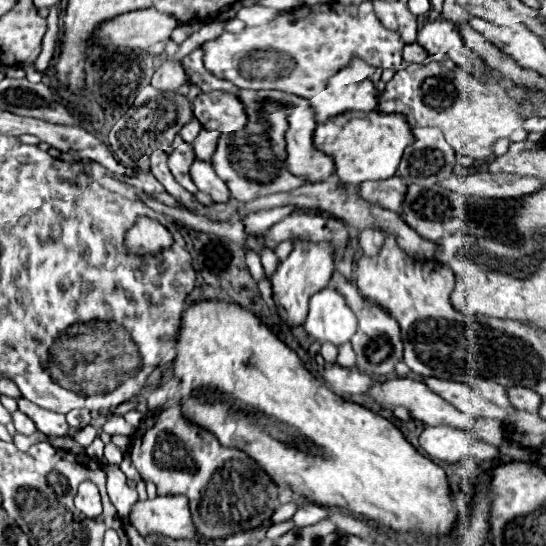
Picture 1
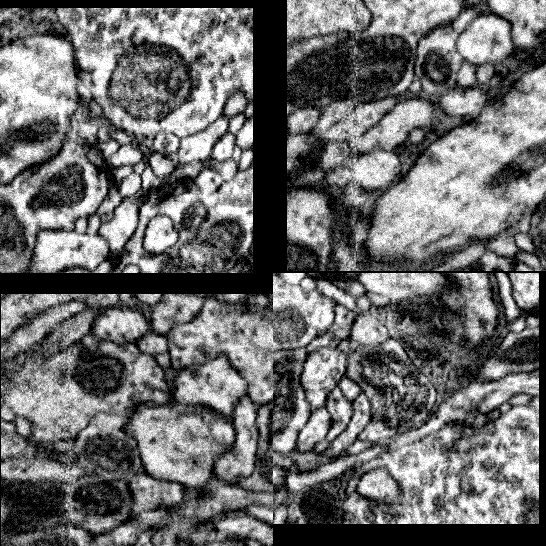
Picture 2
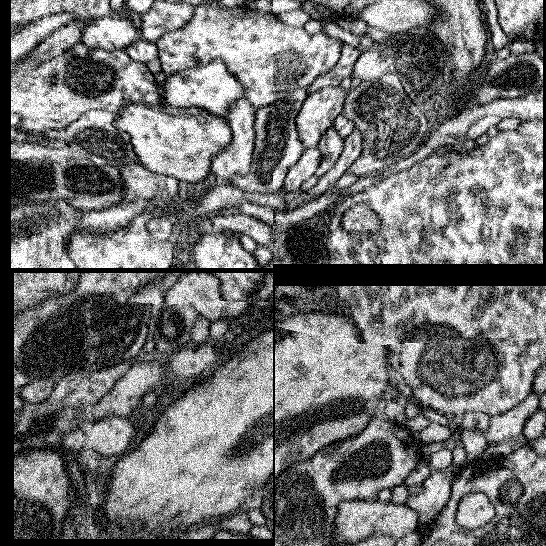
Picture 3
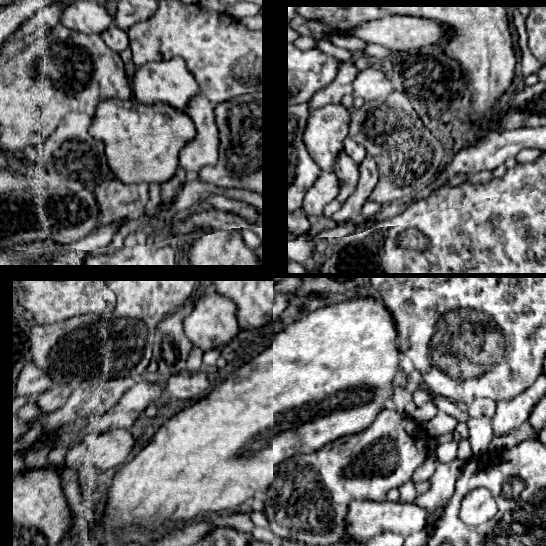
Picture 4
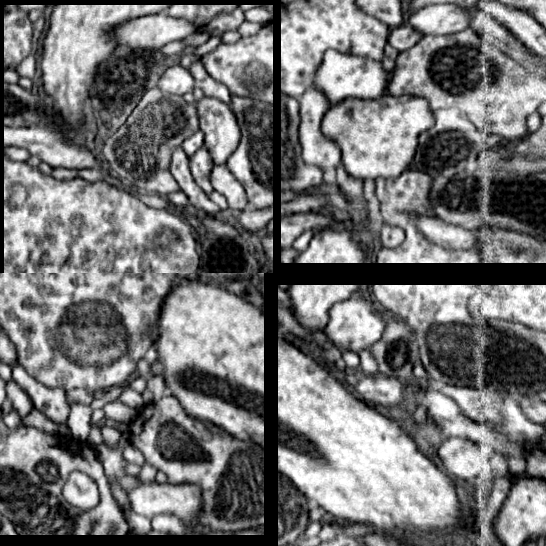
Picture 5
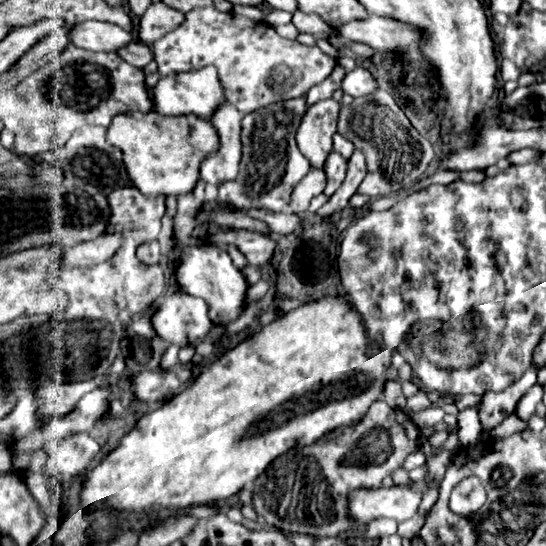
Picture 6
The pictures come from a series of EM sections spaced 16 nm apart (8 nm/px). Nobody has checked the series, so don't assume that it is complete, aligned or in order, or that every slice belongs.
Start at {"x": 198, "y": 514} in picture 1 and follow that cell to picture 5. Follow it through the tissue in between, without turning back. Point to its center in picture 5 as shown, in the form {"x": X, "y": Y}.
{"x": 242, "y": 488}

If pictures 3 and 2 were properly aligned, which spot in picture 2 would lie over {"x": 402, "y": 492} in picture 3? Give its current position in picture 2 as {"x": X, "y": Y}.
{"x": 96, "y": 221}

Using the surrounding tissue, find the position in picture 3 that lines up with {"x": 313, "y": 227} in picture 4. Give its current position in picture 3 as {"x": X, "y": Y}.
{"x": 290, "y": 204}

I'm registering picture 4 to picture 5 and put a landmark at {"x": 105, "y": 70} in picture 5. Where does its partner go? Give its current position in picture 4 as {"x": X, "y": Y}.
{"x": 448, "y": 69}

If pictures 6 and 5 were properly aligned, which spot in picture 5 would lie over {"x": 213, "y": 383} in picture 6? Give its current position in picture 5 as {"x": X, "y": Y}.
{"x": 324, "y": 387}

